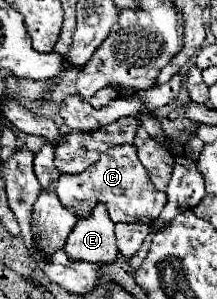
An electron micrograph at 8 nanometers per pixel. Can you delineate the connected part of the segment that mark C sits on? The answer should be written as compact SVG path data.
M134 145L112 147L92 163L88 171L82 171L80 175L60 175L52 187L64 207L72 209L78 217L86 217L96 203L104 203L114 223L152 223L166 205L166 193L152 185L144 165L138 161Z

